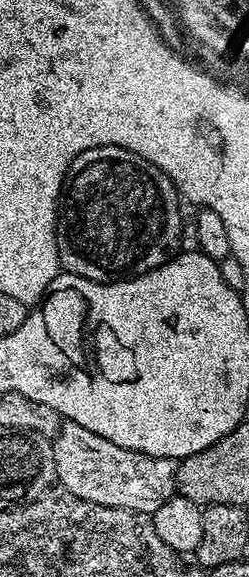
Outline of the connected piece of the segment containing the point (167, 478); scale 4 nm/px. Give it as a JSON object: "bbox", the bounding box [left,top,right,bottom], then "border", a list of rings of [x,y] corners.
{"bbox":[52,420,178,515],"border":[[[63,420],[57,433],[52,438],[54,458],[56,459],[57,480],[61,488],[72,491],[80,499],[88,499],[88,503],[100,503],[104,507],[116,507],[152,515],[168,499],[175,496],[174,476],[178,470],[177,464],[168,457],[149,457],[147,453],[137,453],[124,447],[116,447],[108,439],[96,435],[96,431],[88,431],[88,427],[80,427],[80,423]]]}

